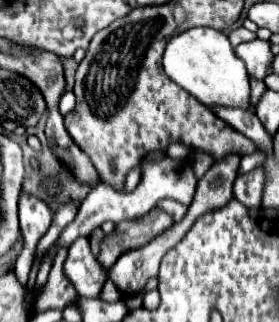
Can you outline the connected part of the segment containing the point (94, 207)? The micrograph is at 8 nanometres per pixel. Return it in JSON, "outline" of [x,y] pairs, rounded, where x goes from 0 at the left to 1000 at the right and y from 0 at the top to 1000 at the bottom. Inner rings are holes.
{"outline":[[[588,488],[559,506],[523,506],[516,512],[516,537],[509,537],[509,562],[502,575],[473,593],[473,599],[437,599],[437,593],[416,593],[401,587],[394,575],[369,562],[351,571],[351,581],[337,581],[315,612],[294,624],[280,661],[272,661],[272,680],[258,693],[244,693],[229,705],[229,717],[215,724],[215,736],[201,742],[201,755],[158,780],[143,798],[122,798],[122,817],[151,817],[158,792],[179,792],[194,798],[208,767],[244,767],[258,761],[280,736],[315,736],[337,711],[351,711],[373,686],[401,686],[401,693],[423,693],[437,680],[487,680],[487,674],[509,674],[523,668],[538,649],[552,649],[566,637],[566,624],[581,618],[624,618],[624,624],[645,624],[659,637],[681,637],[688,624],[688,599],[703,593],[703,550],[688,537],[688,519],[674,512],[674,500],[631,500],[631,494],[609,494],[609,488]]]}

